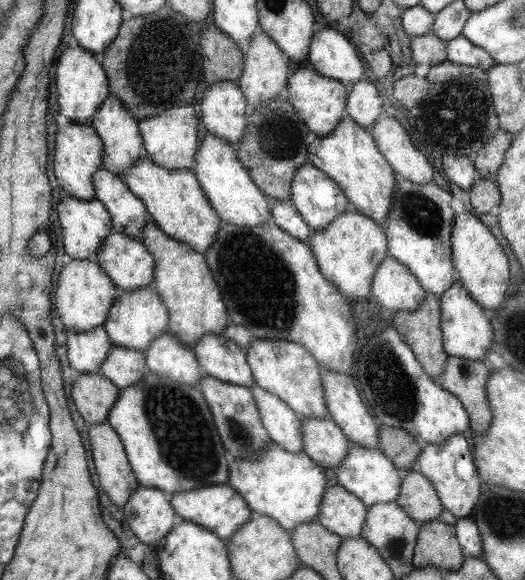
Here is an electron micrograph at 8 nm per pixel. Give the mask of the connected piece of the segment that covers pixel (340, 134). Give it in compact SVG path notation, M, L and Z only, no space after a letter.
M345 115L330 135L314 138L309 142L308 149L310 165L336 181L353 210L369 216L381 227L385 225L389 208L393 205L396 176L368 130Z

